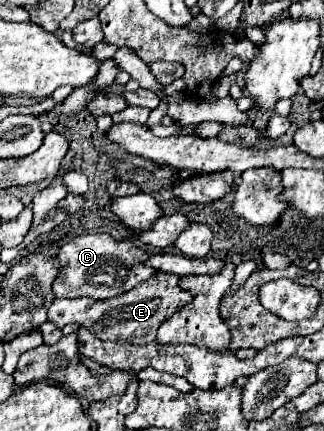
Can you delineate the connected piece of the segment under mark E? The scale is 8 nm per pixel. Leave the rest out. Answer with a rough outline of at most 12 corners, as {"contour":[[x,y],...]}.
{"contour":[[169,272],[117,298],[55,300],[49,322],[149,344],[191,296]]}

